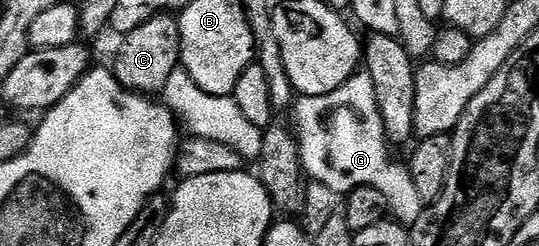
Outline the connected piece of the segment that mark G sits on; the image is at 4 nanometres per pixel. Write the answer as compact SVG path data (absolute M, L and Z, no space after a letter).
M361 70L351 77L339 90L331 90L331 94L322 96L298 95L295 100L295 135L301 145L301 166L310 181L327 186L332 192L348 194L357 188L374 188L385 200L386 209L398 224L411 226L420 218L423 201L419 198L419 190L415 190L415 182L411 182L411 174L404 163L393 160L391 145L385 139L385 127L379 114L379 106L375 102L375 86L371 86L368 72Z

